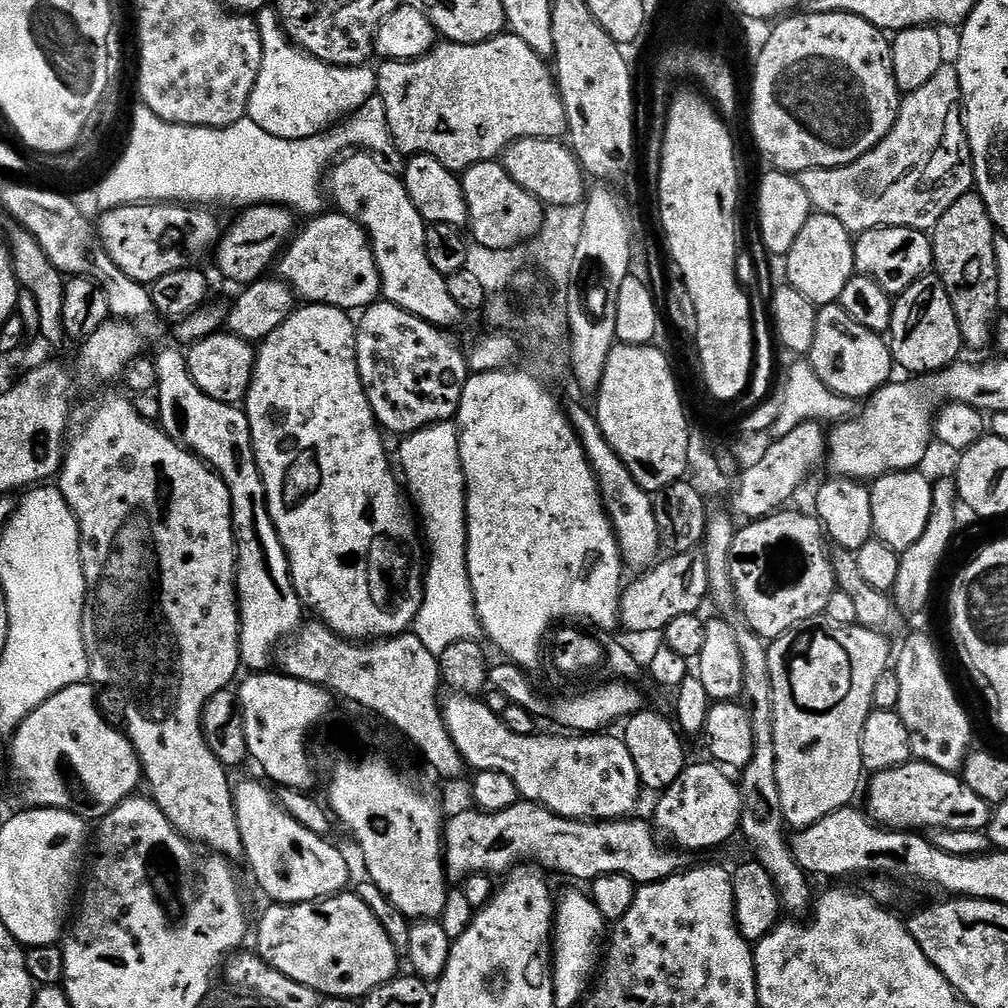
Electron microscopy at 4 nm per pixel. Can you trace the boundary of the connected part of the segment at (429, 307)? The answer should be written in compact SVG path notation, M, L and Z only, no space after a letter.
M352 154L344 159L331 169L326 188L332 191L332 200L337 204L333 205L343 215L358 221L367 232L380 271L383 299L441 330L451 329L451 324L458 323L462 317L462 310L450 296L445 276L430 266L424 233L426 221L418 214L403 179L397 173L395 176L387 172L375 155Z

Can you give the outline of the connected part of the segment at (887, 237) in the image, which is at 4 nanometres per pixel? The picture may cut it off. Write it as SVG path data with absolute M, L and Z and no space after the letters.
M871 228L855 237L854 247L856 272L876 281L892 298L905 292L918 278L929 275L934 264L929 233L919 228Z

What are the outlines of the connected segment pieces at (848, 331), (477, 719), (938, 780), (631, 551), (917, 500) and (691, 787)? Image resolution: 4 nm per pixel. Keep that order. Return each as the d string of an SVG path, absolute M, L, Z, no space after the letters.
M839 303L825 304L817 311L814 342L806 353L806 360L812 366L812 373L833 397L849 396L852 400L863 401L893 379L892 350L885 337L854 322Z
M459 694L451 697L453 700L443 705L444 725L448 728L450 738L454 742L454 746L460 751L460 756L464 759L465 765L469 769L476 772L485 772L486 770L494 770L495 772L505 772L507 776L511 776L516 788L519 790L521 797L525 801L539 804L549 808L557 816L564 816L567 820L586 820L589 822L607 822L609 820L622 820L633 815L632 812L636 808L636 803L640 800L640 792L642 793L642 785L638 778L638 770L634 766L634 758L630 758L630 750L626 750L623 739L612 736L604 736L605 734L565 734L566 736L538 736L531 734L528 736L519 736L514 730L507 727L501 720L501 713L490 710L487 703L483 699L474 696L462 696Z
M913 759L911 762L898 766L897 768L891 768L890 770L882 770L875 773L871 777L872 781L867 781L866 792L868 788L868 808L871 819L875 821L877 825L883 826L889 830L924 830L920 828L932 828L931 830L947 830L953 832L954 830L974 830L979 832L987 829L990 823L990 805L982 798L978 798L978 794L974 794L974 790L970 790L970 786L964 784L963 779L957 773L947 772L946 770L938 770L938 766L930 766L925 764L922 760Z
M584 408L571 409L570 419L572 429L576 431L576 437L588 456L588 465L596 476L596 483L600 486L600 499L604 501L604 511L612 521L612 530L616 533L616 542L620 545L623 563L627 567L629 564L632 568L640 568L636 570L653 567L661 555L662 545L658 534L658 522L654 522L651 495L640 487L628 467L618 458L616 451L606 442L600 424L589 409L588 412Z
M923 471L889 472L871 485L874 506L873 533L878 539L901 554L922 538L932 513L933 481L923 476Z
M689 763L682 775L659 793L655 827L661 833L664 831L673 840L671 843L680 850L689 848L694 852L702 848L716 848L726 843L732 835L737 835L740 826L742 792L737 781L735 784L721 765L707 763Z

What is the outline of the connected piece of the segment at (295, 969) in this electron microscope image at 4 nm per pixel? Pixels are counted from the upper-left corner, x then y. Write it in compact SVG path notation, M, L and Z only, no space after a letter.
M354 892L337 893L310 903L273 903L262 916L256 940L257 954L282 974L335 999L361 999L386 981L395 979L398 968L398 949L390 942L385 928L373 912Z

